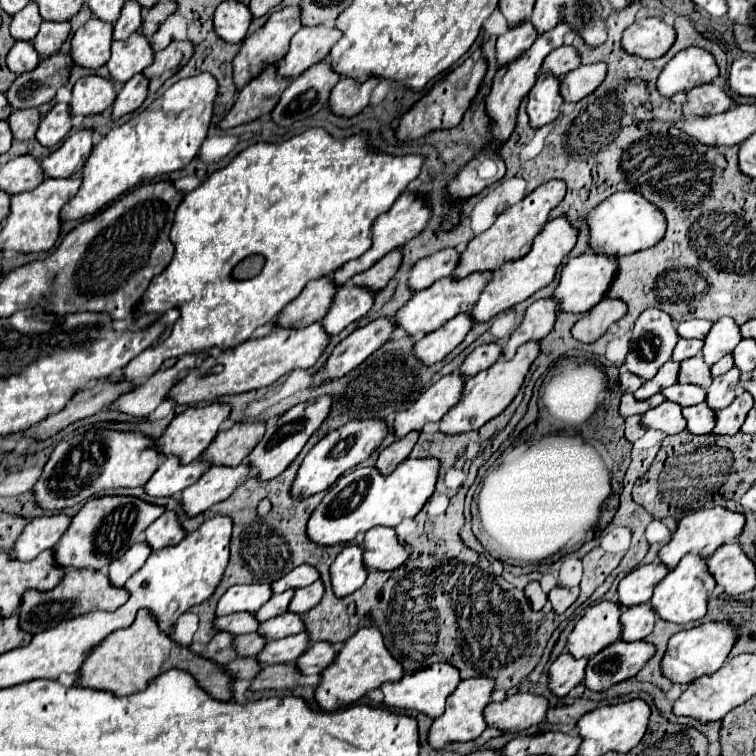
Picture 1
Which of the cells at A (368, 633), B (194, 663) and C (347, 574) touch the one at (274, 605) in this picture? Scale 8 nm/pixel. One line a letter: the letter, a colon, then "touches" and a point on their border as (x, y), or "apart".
A: apart
B: apart
C: apart

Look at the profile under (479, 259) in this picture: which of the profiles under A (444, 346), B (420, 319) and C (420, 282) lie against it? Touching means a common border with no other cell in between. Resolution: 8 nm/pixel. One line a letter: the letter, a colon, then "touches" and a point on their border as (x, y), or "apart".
A: apart
B: touches (469, 274)
C: touches (457, 264)

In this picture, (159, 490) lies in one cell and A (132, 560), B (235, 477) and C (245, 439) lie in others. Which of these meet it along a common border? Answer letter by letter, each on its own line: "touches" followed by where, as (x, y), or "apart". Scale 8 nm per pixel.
A: apart
B: touches (193, 482)
C: touches (204, 461)

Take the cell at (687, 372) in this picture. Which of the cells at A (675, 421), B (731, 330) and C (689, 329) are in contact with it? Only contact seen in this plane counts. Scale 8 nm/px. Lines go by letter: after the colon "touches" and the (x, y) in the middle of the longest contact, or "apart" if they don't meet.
A: apart
B: touches (704, 359)
C: apart

